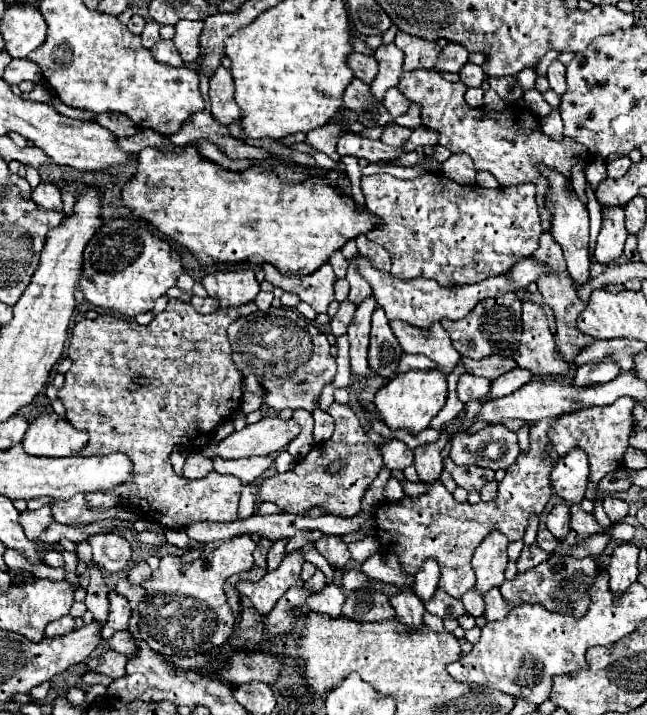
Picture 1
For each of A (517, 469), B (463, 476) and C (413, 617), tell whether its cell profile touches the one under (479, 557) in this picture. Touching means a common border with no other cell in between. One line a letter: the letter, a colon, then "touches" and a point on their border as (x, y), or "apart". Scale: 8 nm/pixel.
A: touches (478, 545)
B: apart
C: apart

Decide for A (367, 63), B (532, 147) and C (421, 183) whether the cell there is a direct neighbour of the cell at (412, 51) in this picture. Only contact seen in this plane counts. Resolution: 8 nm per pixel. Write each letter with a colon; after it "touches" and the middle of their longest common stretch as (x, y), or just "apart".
A: apart
B: touches (419, 69)
C: apart

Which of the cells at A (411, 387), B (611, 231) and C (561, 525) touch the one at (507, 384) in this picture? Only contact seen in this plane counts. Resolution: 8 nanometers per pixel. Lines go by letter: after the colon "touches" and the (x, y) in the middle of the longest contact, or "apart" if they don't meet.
A: apart
B: apart
C: apart

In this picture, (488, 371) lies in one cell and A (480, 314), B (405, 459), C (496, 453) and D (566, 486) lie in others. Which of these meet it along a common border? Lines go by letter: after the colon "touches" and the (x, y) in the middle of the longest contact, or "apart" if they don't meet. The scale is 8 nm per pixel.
A: touches (486, 357)
B: apart
C: apart
D: apart

